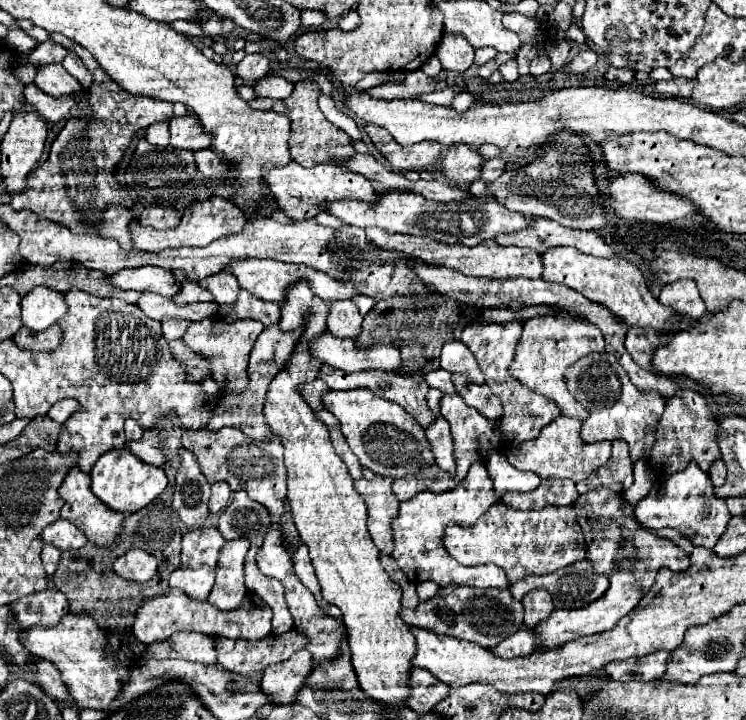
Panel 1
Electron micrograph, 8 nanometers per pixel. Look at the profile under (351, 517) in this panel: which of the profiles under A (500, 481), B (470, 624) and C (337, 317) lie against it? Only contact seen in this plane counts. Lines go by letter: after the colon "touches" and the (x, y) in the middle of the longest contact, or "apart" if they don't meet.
A: apart
B: touches (402, 619)
C: touches (327, 315)

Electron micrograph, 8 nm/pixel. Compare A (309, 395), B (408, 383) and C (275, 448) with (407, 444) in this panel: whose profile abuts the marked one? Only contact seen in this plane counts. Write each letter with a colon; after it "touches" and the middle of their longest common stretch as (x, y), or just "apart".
A: touches (323, 398)
B: touches (385, 399)
C: apart

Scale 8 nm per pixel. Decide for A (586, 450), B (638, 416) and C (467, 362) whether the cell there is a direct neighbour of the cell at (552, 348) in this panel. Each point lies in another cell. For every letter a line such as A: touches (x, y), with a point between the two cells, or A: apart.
A: touches (572, 417)
B: touches (570, 391)
C: apart

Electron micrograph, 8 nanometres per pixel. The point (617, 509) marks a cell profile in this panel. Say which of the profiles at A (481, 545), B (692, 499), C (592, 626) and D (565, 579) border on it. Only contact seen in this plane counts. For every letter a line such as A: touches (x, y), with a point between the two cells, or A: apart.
A: touches (581, 529)
B: touches (636, 519)
C: touches (624, 539)
D: touches (594, 569)

